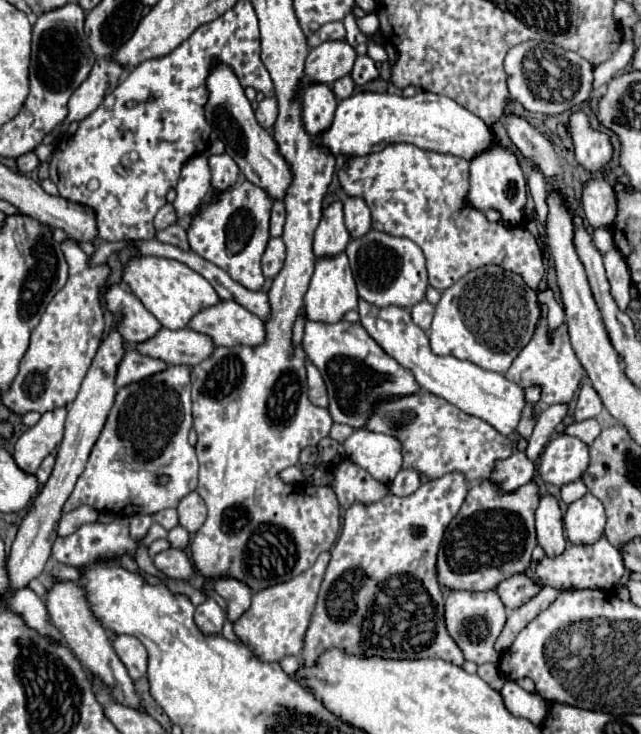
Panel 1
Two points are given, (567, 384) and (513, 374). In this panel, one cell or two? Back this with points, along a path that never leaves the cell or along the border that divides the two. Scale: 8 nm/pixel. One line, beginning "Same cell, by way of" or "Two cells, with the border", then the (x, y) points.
Same cell, by way of (550, 384), (535, 368), (530, 358)

